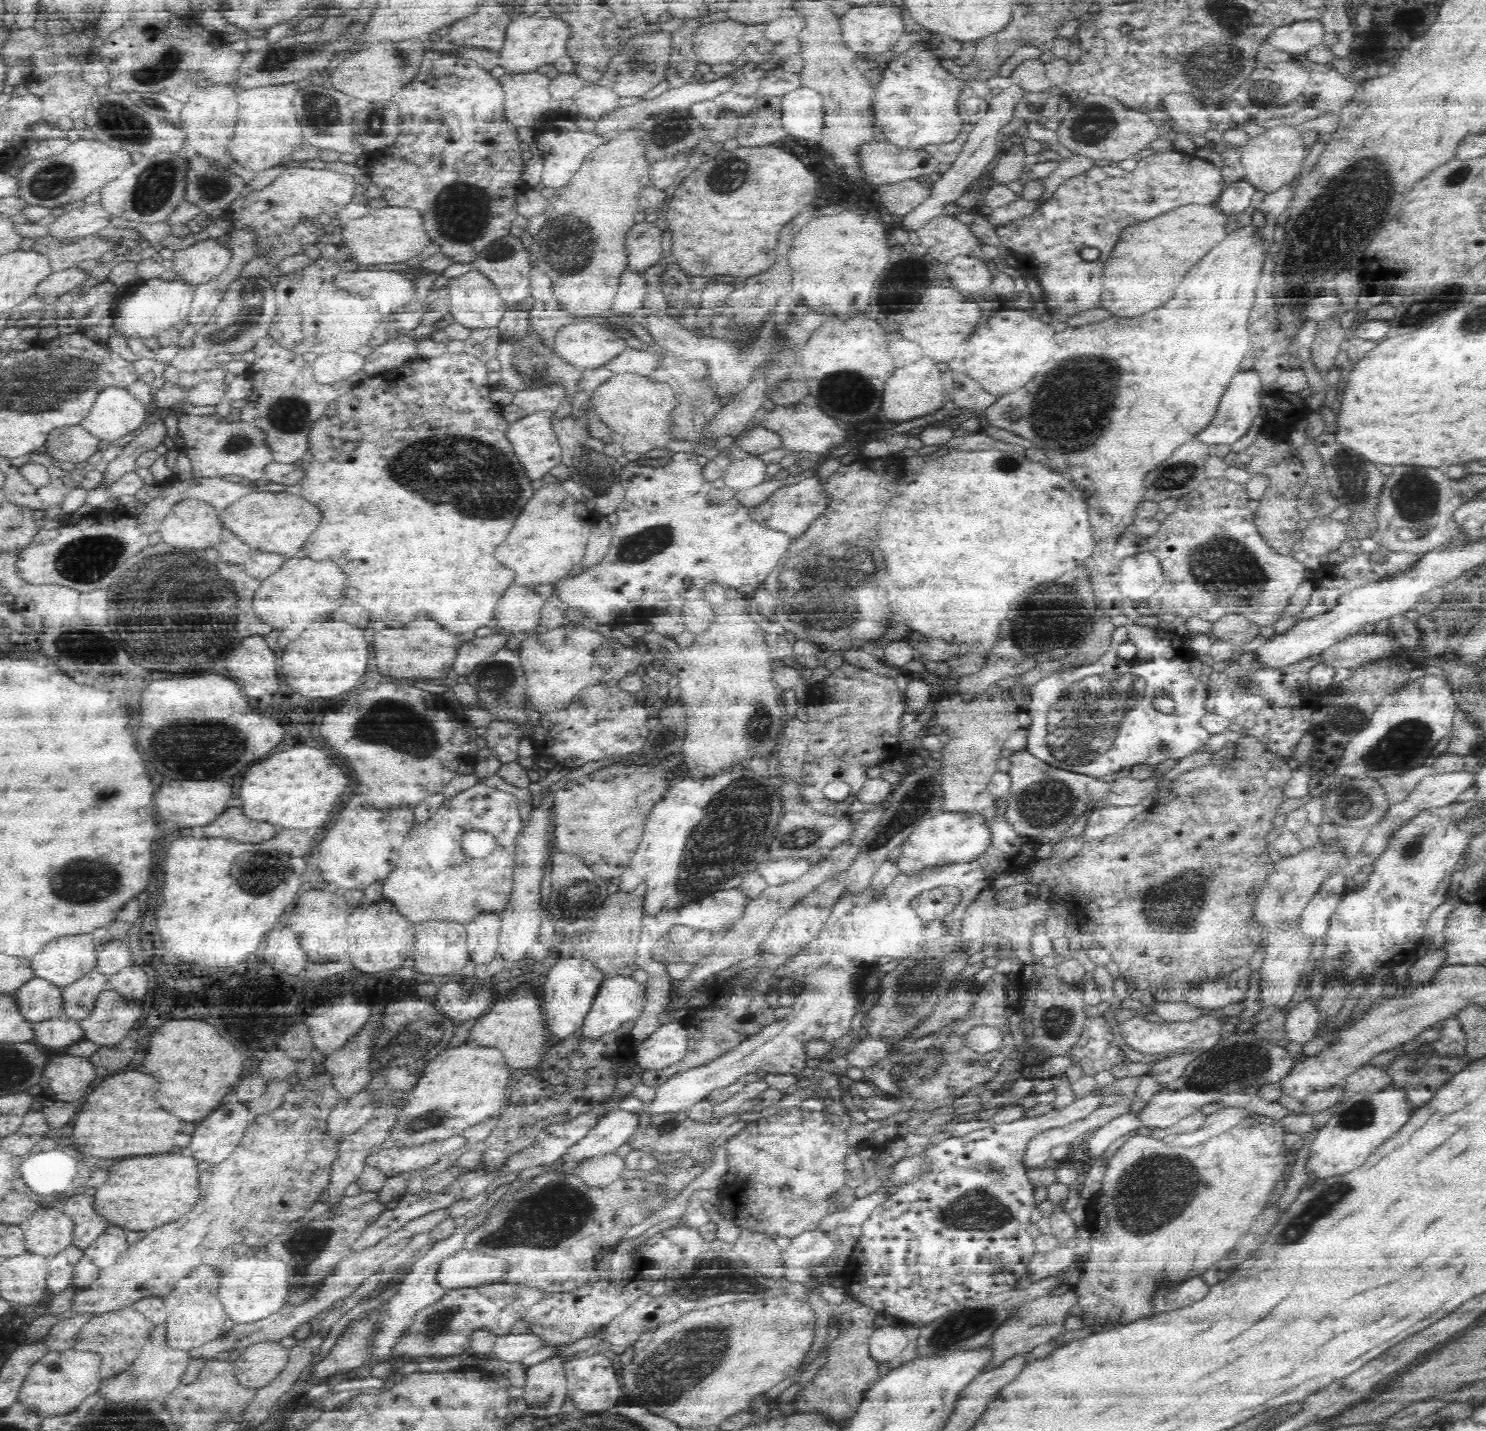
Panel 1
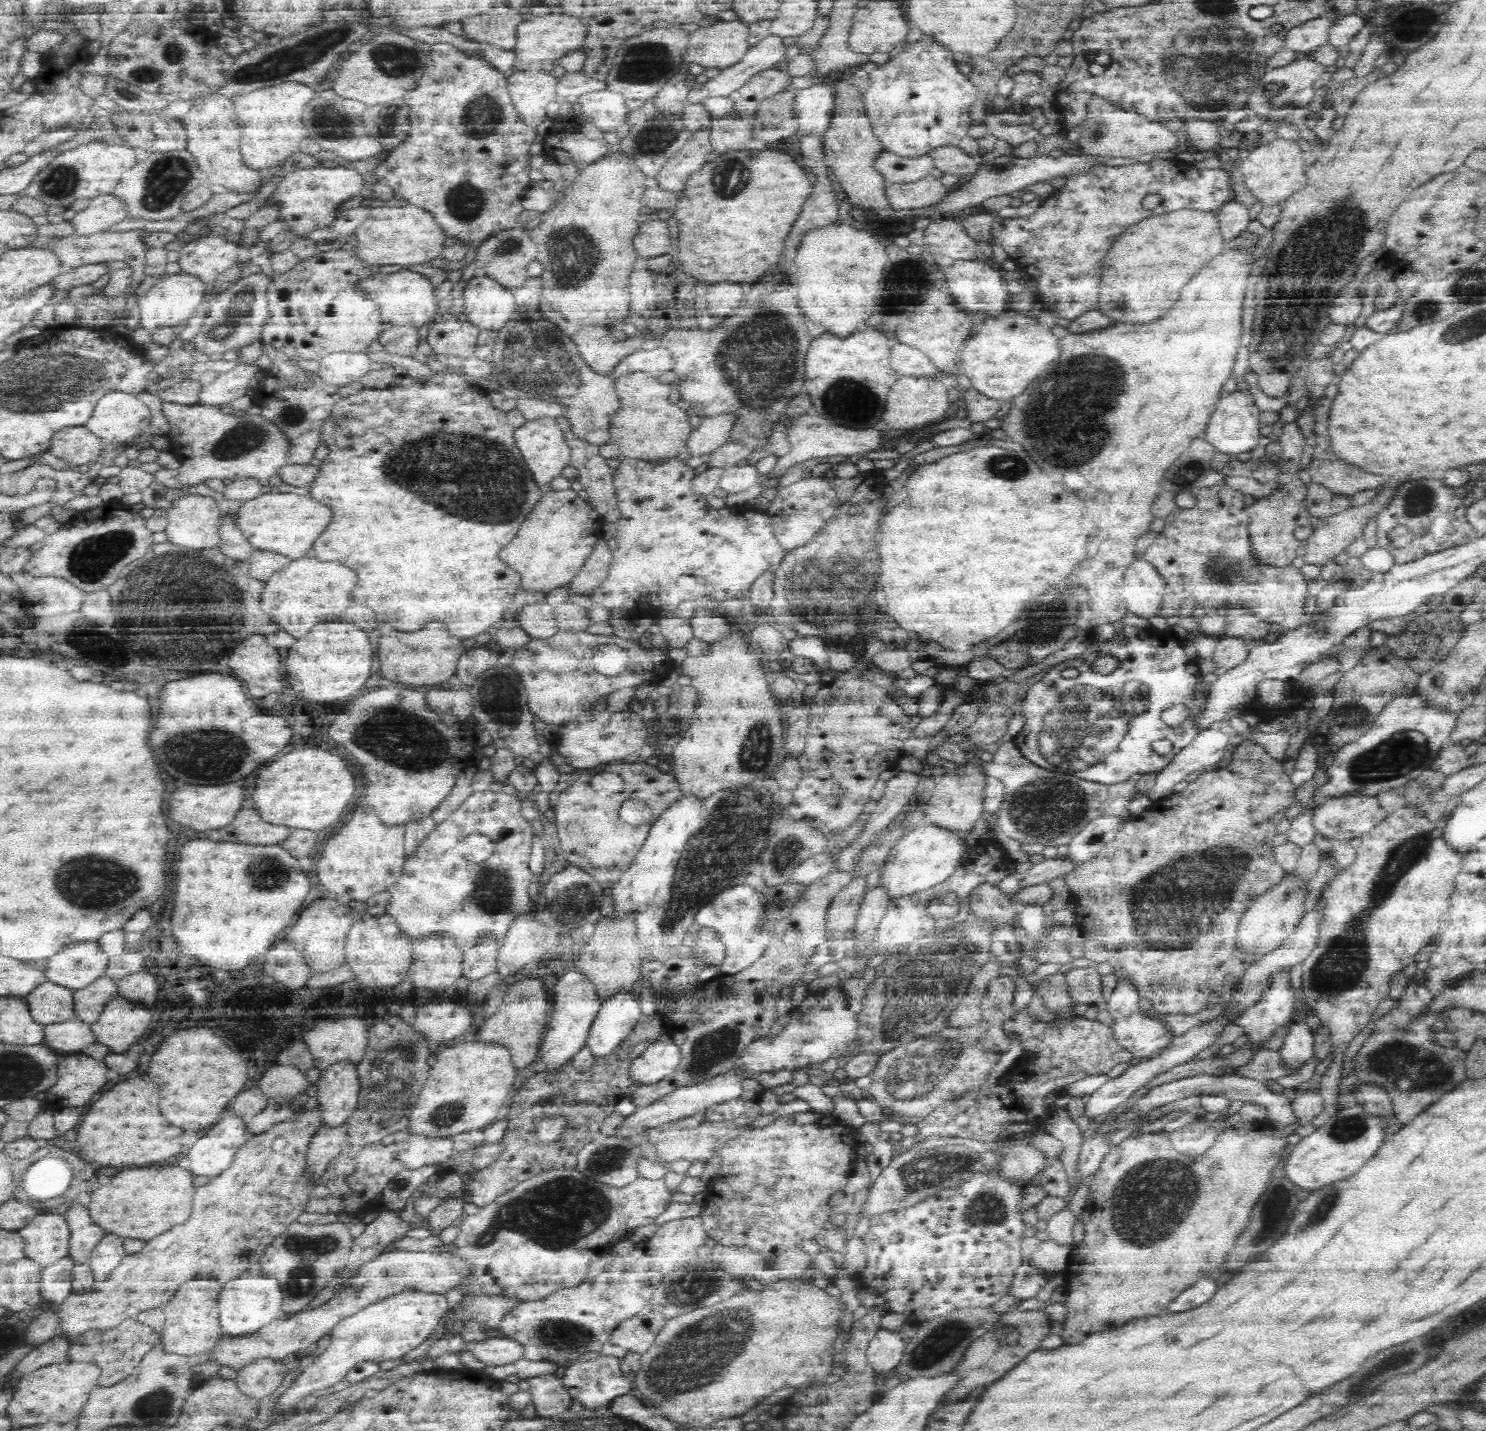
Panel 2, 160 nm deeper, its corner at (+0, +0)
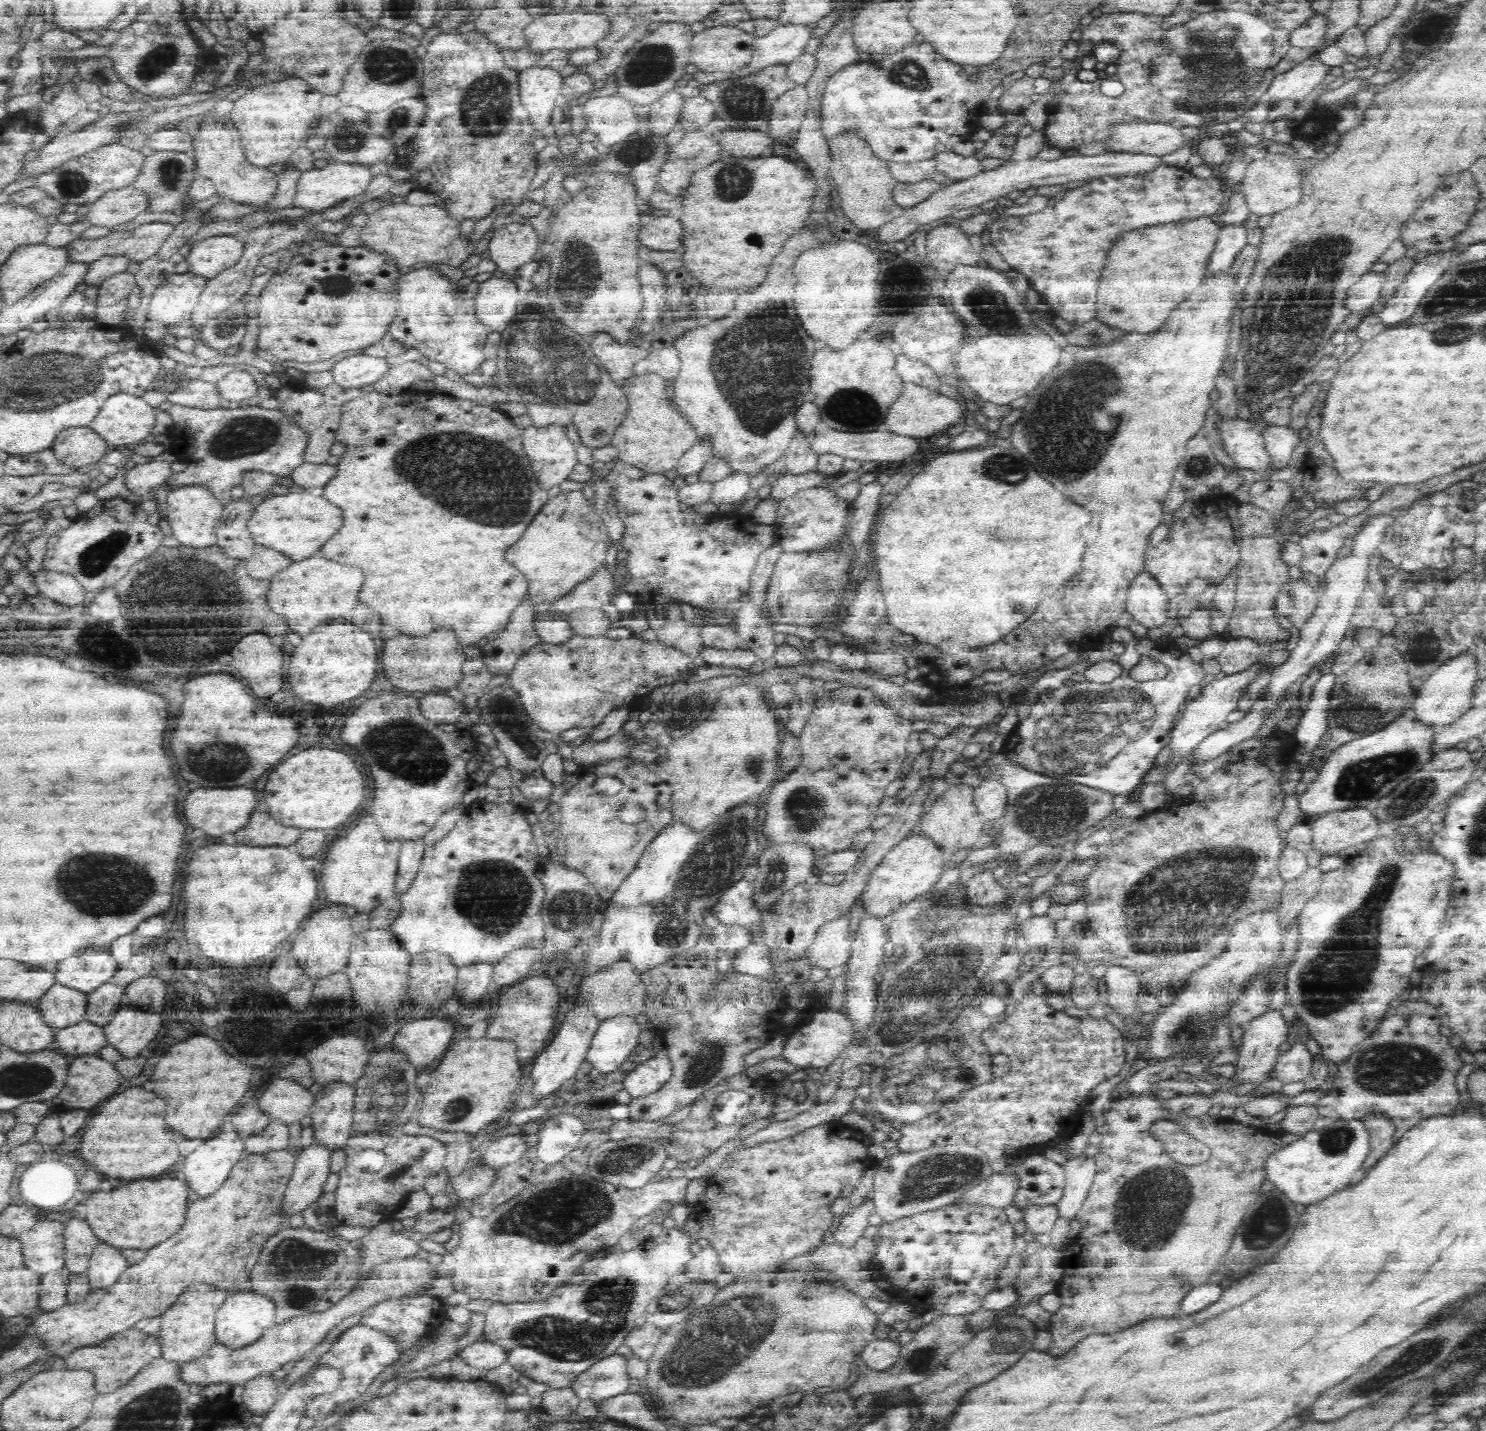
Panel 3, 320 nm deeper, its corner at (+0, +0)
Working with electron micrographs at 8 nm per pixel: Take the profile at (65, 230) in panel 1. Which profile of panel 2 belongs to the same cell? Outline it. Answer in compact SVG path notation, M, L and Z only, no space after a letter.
M103 194L91 199L89 206L75 212L70 220L74 235L90 236L95 232L109 230L114 224L126 218L124 205L109 194Z

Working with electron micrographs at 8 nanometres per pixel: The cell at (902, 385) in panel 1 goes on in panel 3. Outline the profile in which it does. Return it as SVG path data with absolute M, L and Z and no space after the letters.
M908 382L908 384L904 384L902 394L890 406L884 424L886 424L886 430L896 432L898 435L928 436L934 432L942 434L942 428L956 424L960 416L962 416L962 408L956 400L940 394L938 390L934 392L932 388L924 388L924 386Z

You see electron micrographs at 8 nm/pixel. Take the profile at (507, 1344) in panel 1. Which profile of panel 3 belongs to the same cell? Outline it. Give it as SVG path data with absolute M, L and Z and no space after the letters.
M491 1341L474 1342L458 1353L472 1367L491 1370L508 1363L510 1351Z

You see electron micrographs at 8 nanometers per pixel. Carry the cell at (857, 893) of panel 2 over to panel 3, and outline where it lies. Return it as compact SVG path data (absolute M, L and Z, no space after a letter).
M848 910L821 925L807 956L813 965L821 968L845 965L851 956L851 936Z

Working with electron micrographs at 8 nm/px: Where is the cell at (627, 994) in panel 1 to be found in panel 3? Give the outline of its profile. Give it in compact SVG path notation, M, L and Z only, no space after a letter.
M614 1014L600 1020L586 1059L600 1073L615 1071L638 1044L640 1031L636 1016L631 1014Z

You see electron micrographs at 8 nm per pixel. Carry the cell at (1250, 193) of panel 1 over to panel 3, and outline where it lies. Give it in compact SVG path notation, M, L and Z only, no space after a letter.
M1232 222L1232 224L1219 224L1220 236L1216 241L1216 248L1208 266L1208 274L1214 272L1224 272L1228 266L1234 262L1236 255L1247 244L1246 236L1248 228L1243 222Z

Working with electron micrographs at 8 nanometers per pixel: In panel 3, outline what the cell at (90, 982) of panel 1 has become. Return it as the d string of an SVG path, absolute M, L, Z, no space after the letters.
M111 981L86 993L86 1008L84 1020L102 1027L108 1022L108 1016L118 1008L124 1000L125 986Z

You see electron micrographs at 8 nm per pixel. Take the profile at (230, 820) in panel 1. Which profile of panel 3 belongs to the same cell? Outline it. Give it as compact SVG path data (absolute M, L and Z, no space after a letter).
M252 812L248 824L234 832L234 840L240 844L290 846L300 838L300 834L298 828L284 828L264 812Z

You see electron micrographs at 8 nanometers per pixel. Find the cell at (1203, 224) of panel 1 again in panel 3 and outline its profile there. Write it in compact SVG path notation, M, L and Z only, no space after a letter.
M1200 216L1196 220L1176 220L1126 232L1108 252L1095 318L1128 332L1158 330L1176 304L1186 300L1192 288L1206 276L1206 264L1218 238L1214 222L1215 216Z

